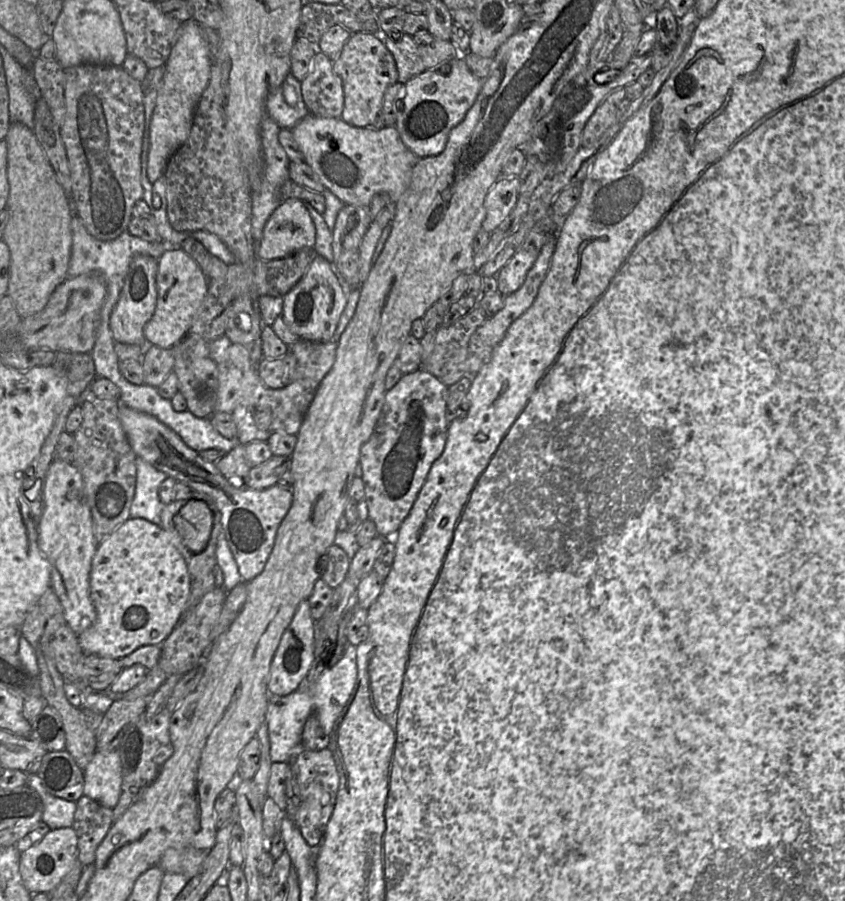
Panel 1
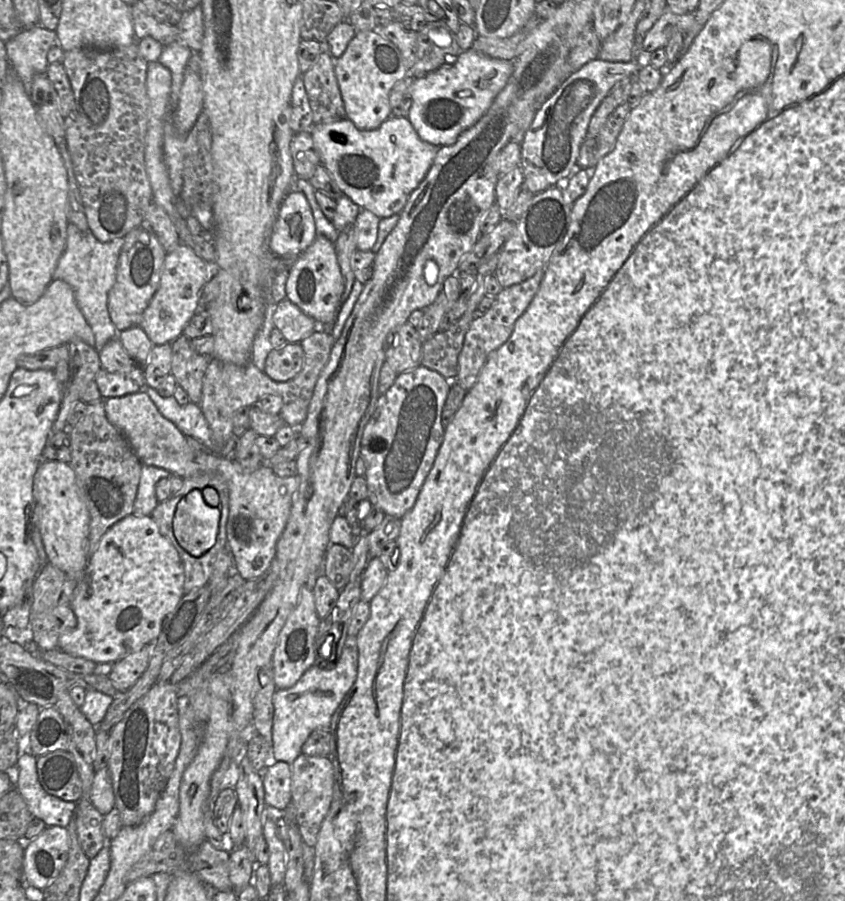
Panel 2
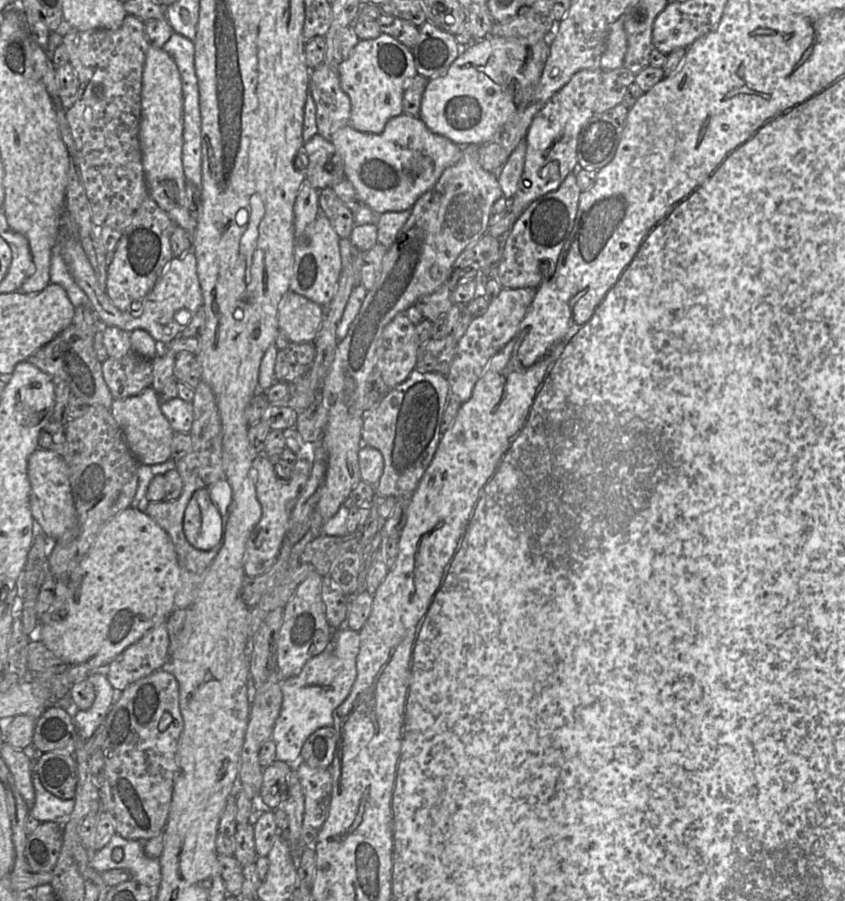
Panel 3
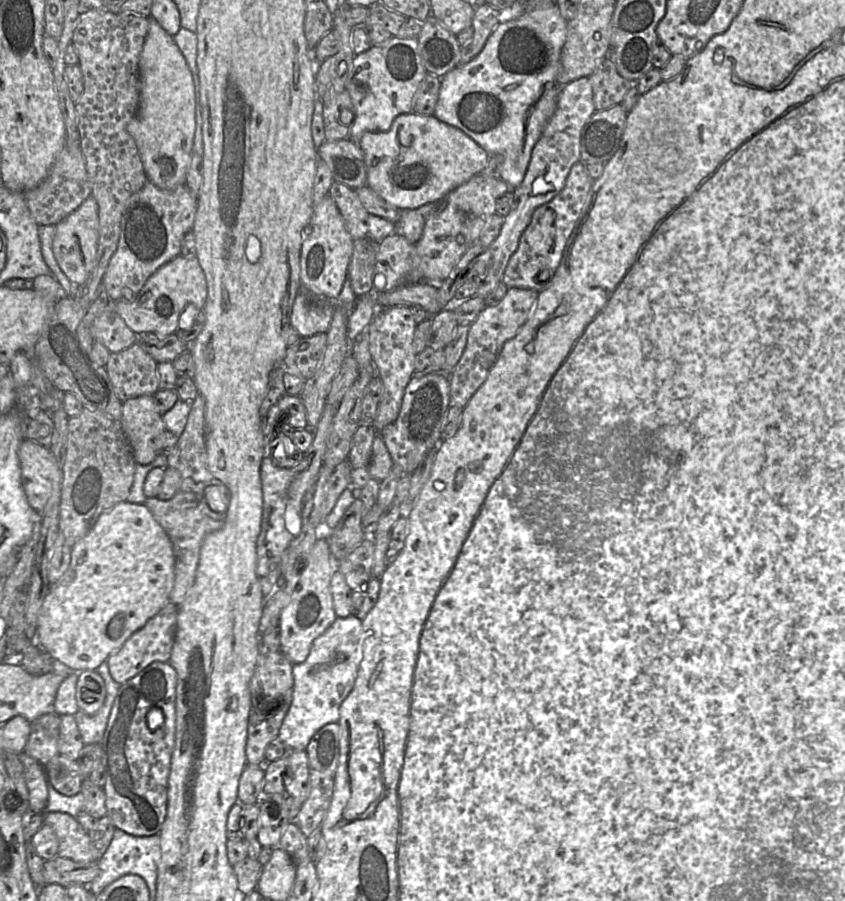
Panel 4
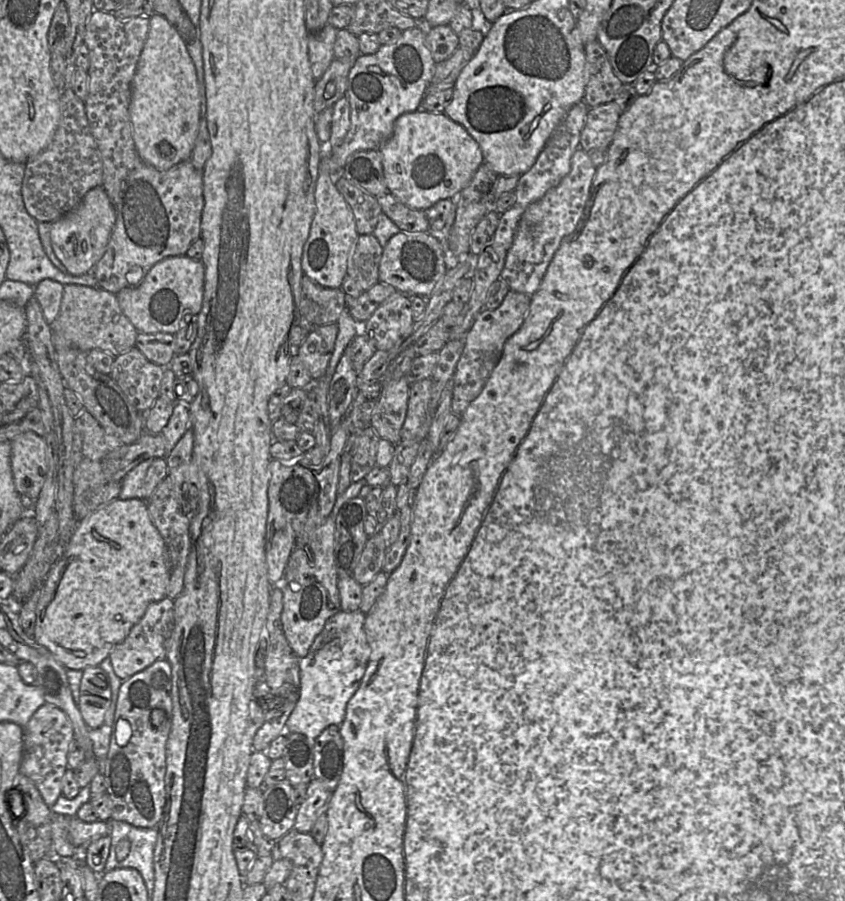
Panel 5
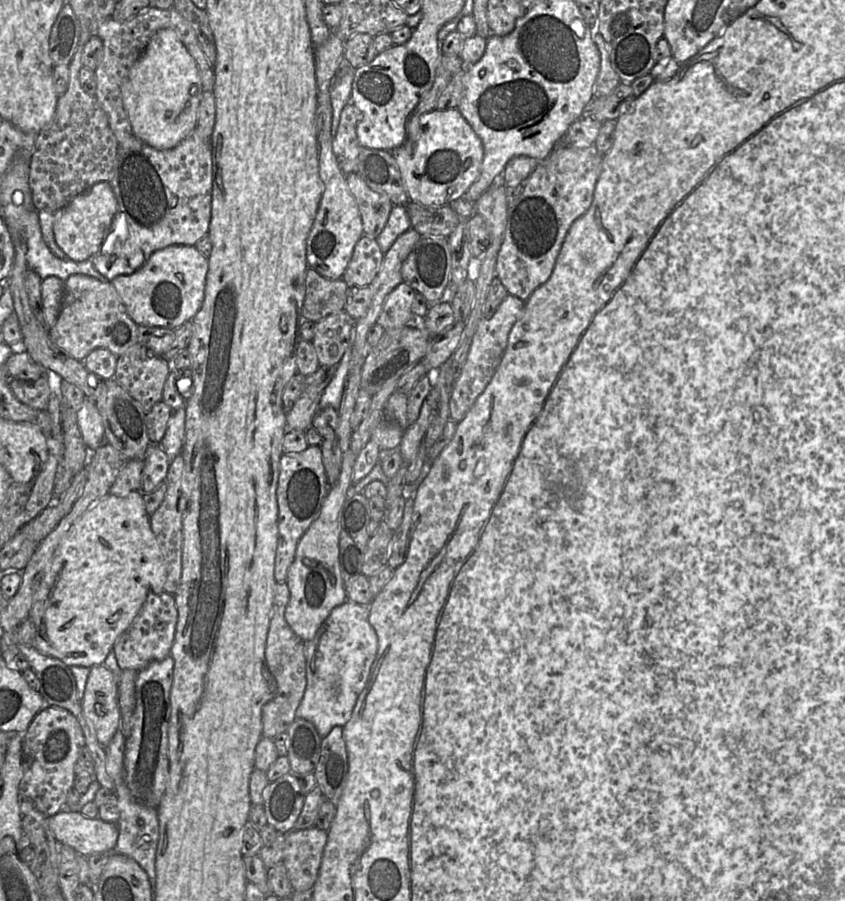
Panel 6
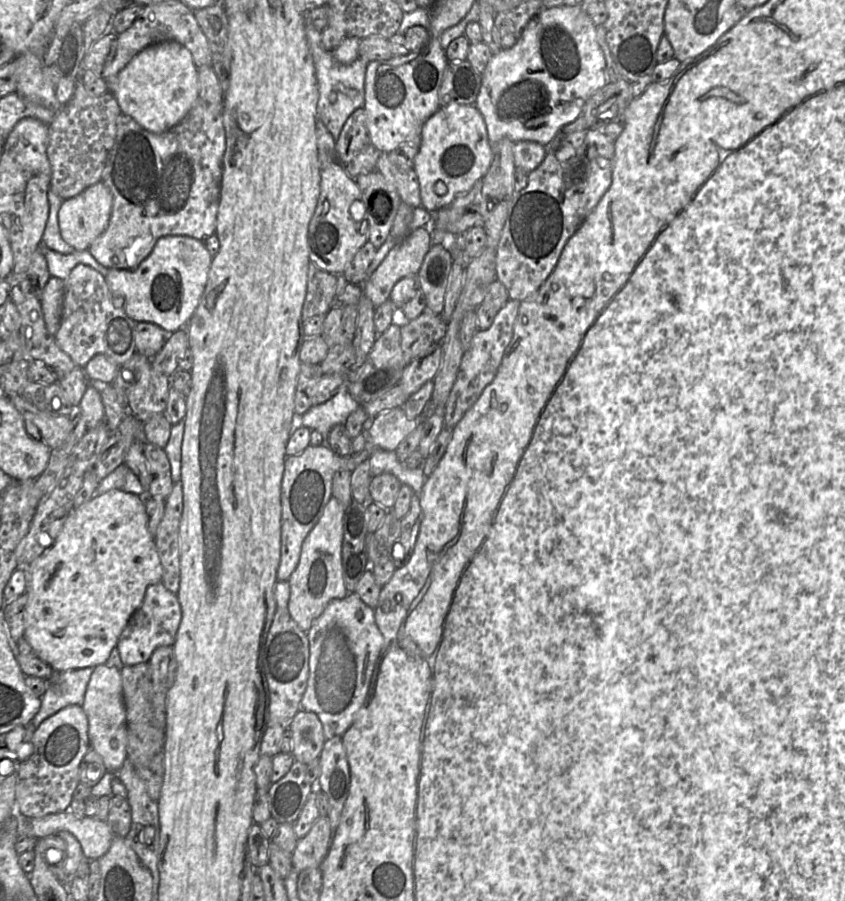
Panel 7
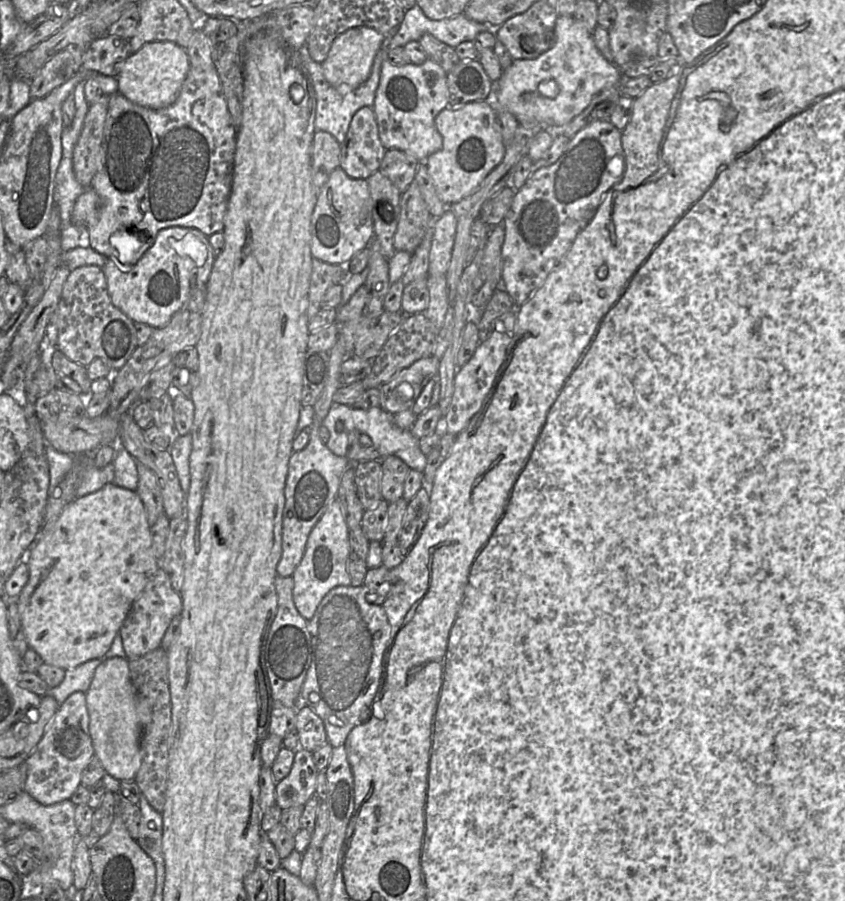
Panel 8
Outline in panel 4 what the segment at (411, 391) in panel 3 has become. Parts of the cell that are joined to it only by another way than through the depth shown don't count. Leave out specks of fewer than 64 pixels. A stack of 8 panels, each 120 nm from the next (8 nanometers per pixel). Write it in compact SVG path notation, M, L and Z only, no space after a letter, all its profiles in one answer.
M442 372L415 374L410 379L405 388L397 419L378 432L396 468L405 473L412 473L430 450L438 448L450 406L450 381L446 374Z

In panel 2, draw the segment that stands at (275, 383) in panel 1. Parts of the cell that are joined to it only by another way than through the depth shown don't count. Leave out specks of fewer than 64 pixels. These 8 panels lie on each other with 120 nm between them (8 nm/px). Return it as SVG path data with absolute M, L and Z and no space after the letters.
M287 343L268 354L263 372L273 381L287 382L298 376L303 362L304 352L301 344Z

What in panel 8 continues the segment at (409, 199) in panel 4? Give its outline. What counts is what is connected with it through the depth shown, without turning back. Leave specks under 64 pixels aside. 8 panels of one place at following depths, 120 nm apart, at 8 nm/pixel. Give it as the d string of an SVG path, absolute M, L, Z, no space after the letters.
M486 101L459 107L447 107L435 117L435 126L443 139L442 148L424 162L439 199L452 205L467 197L503 160L505 146L495 111Z

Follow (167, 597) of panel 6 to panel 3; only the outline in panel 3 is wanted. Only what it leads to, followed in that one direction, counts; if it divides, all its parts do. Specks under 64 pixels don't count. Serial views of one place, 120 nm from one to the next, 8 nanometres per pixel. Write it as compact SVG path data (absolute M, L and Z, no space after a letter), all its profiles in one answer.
M166 623L151 628L107 665L107 679L117 692L156 670L168 667L169 635Z

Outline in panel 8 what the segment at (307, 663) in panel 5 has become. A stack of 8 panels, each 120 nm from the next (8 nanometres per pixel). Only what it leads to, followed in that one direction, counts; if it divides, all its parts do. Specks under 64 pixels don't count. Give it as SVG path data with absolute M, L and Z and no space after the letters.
M349 585L336 587L326 594L318 605L314 616L307 622L307 629L311 637L312 660L300 692L300 700L307 707L312 709L313 712L322 720L327 735L327 742L332 747L344 746L347 736L351 730L362 723L363 715L364 713L368 713L370 710L370 706L378 691L383 666L383 656L387 643L390 639L391 627L382 605L374 605L367 601L365 587L353 587Z

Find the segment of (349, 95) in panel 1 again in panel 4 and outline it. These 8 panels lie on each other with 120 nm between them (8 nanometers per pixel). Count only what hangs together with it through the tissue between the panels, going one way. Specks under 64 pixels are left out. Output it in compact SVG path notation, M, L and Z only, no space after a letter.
M392 36L388 41L373 45L367 51L356 55L346 81L346 89L355 109L355 118L348 138L358 144L364 133L386 132L398 115L412 112L413 97L427 74L419 54L418 39L403 39Z

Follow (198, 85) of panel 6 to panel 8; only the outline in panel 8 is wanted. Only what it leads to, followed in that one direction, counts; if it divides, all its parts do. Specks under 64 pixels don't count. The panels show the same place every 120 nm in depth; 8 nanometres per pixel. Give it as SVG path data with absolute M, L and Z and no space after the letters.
M174 42L144 44L123 64L117 75L118 92L131 102L150 109L161 109L175 102L191 67L186 50Z

